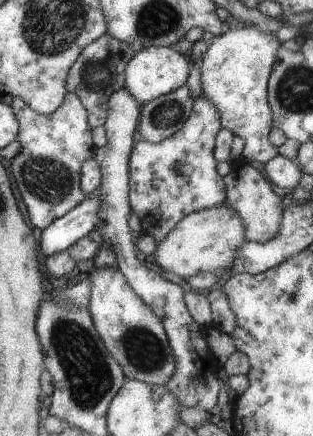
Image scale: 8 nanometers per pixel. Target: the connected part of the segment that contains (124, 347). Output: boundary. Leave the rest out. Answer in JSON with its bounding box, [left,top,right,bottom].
[88,266,177,386]

